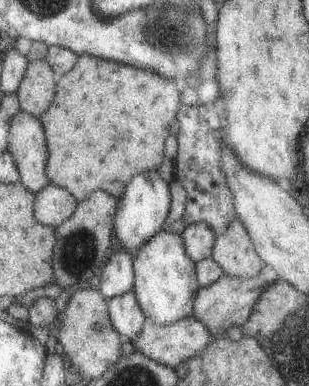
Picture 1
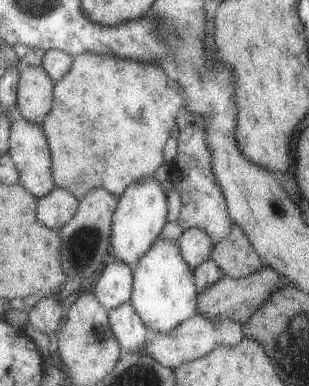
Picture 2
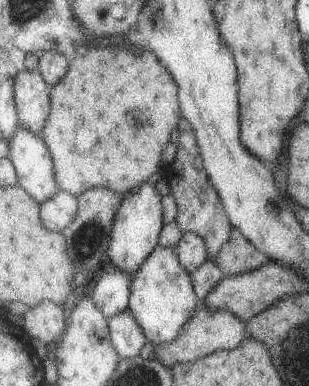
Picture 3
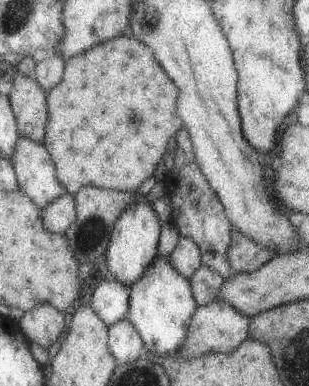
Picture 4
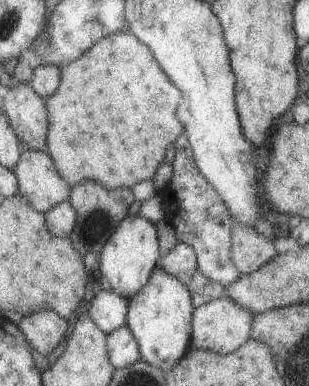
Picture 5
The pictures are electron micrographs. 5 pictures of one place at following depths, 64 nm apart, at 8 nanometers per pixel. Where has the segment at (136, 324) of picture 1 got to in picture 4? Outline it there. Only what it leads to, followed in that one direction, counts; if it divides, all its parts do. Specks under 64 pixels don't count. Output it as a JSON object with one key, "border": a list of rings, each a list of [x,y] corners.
{"border":[[[123,318],[109,326],[107,348],[119,366],[119,364],[137,360],[143,354],[145,346],[143,346],[139,334],[135,332],[135,328],[131,326],[131,322],[127,318]]]}

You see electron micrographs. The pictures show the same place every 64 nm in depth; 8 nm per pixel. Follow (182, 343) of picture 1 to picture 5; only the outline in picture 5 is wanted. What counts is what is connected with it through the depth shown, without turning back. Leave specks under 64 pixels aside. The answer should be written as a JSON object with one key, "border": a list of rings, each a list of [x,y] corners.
{"border":[[[225,296],[207,302],[193,310],[189,350],[205,350],[205,352],[219,352],[219,354],[237,350],[241,344],[245,344],[251,338],[251,322],[253,322],[253,314],[237,306],[233,300]]]}

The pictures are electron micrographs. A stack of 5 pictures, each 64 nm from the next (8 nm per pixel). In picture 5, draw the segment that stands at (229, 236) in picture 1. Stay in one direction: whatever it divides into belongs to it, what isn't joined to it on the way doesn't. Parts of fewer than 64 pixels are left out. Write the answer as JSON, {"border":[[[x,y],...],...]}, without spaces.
{"border":[[[233,224],[229,256],[237,272],[241,276],[247,276],[251,272],[257,272],[257,268],[261,268],[269,260],[273,260],[277,252],[273,248],[273,240],[267,240],[265,236],[257,234],[247,226]]]}

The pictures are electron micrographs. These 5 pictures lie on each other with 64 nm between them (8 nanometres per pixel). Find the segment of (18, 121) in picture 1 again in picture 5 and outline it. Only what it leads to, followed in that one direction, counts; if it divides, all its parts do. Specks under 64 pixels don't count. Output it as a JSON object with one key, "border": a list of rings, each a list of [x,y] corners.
{"border":[[[21,148],[19,160],[13,166],[13,176],[19,184],[19,194],[41,214],[69,198],[71,188],[59,178],[57,168],[47,152]]]}

